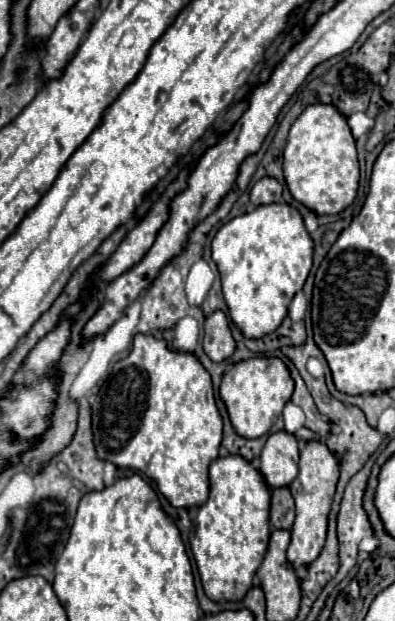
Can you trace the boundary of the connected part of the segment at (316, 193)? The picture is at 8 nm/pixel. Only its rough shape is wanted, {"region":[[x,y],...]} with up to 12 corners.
{"region":[[308,105],[284,179],[316,215],[356,199],[358,155],[334,105]]}

